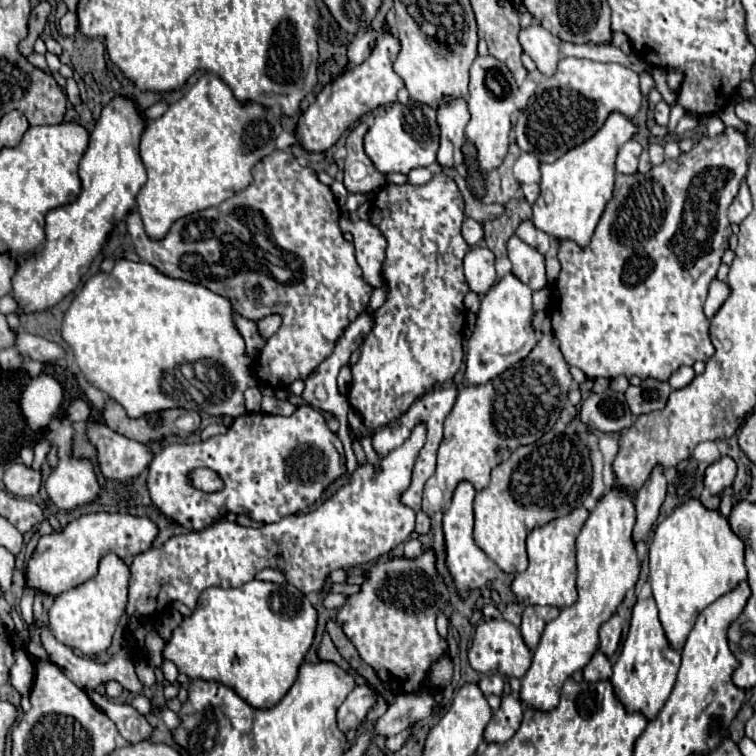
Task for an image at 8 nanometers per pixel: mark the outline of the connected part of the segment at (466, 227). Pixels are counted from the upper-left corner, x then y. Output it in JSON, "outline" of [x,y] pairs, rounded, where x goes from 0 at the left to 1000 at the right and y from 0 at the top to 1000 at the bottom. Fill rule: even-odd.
{"outline":[[[618,288],[618,291],[612,294],[612,315],[615,315],[615,320],[618,320],[620,325],[628,325],[631,320],[639,317],[639,299],[636,299],[631,291]]]}

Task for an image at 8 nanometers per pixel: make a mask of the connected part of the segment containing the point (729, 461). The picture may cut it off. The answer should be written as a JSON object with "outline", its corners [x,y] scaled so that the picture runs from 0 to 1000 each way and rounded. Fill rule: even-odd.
{"outline":[[[954,603],[948,611],[935,616],[933,622],[933,643],[940,648],[940,653],[951,653],[959,646],[970,640],[975,624],[975,614],[967,603]]]}

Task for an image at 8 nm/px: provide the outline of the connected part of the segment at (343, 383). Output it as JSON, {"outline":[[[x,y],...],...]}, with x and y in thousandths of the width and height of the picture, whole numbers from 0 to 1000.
{"outline":[[[463,483],[454,484],[446,499],[446,509],[450,520],[459,521],[466,504]]]}

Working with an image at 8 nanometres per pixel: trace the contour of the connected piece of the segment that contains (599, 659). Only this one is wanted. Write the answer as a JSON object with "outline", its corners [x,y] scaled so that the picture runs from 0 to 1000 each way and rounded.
{"outline":[[[787,862],[779,878],[771,884],[774,902],[790,902],[790,899],[806,899],[808,897],[808,876],[798,862]]]}

